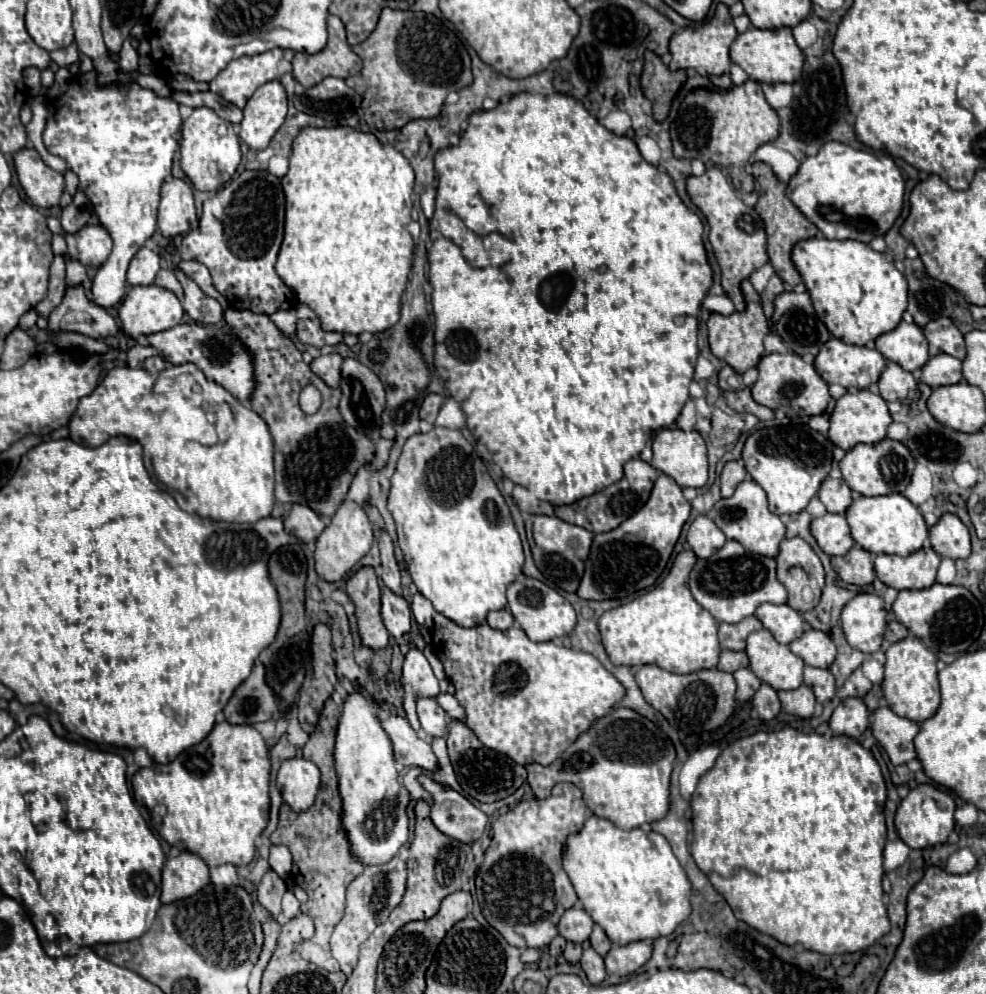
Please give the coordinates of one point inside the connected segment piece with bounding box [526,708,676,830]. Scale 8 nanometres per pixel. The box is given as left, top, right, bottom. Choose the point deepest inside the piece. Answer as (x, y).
(623, 763)

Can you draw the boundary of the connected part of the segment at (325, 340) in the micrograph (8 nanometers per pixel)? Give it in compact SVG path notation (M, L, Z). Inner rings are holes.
M318 318L312 320L300 320L296 336L302 344L314 346L314 348L324 348L324 346L336 346L342 342L342 334L338 332L326 332L320 326Z

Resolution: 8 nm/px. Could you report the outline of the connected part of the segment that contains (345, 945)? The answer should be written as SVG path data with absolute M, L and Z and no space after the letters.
M394 856L390 862L378 866L366 866L364 872L350 882L346 890L346 912L340 924L334 928L330 938L332 956L338 960L340 970L344 974L350 974L358 962L358 948L360 944L374 932L374 928L390 916L390 912L402 902L402 896L406 892L406 862Z

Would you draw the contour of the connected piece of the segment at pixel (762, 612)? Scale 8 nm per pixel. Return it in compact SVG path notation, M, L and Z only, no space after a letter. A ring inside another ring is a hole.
M762 604L756 610L756 618L764 624L766 630L772 632L780 644L790 644L804 632L804 620L800 612L788 604Z

